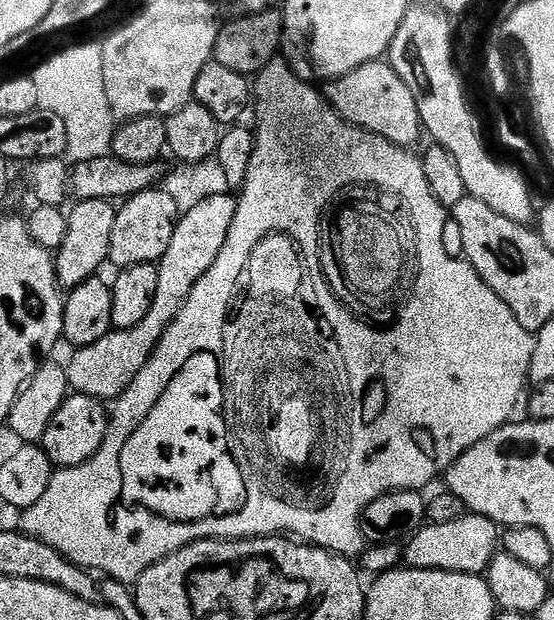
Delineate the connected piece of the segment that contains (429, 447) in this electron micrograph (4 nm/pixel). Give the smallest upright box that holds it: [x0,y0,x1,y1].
[20,56,537,584]

